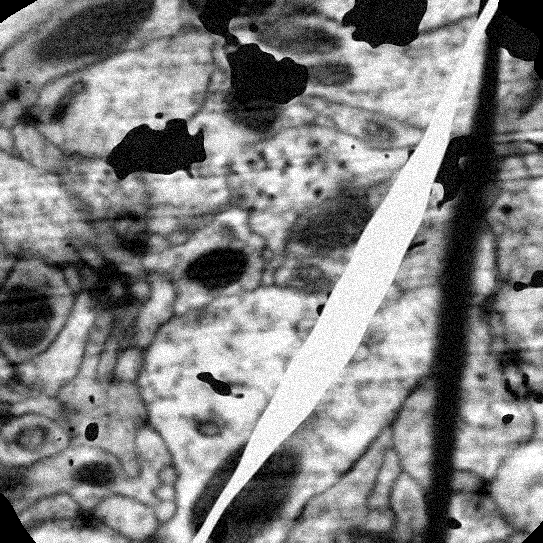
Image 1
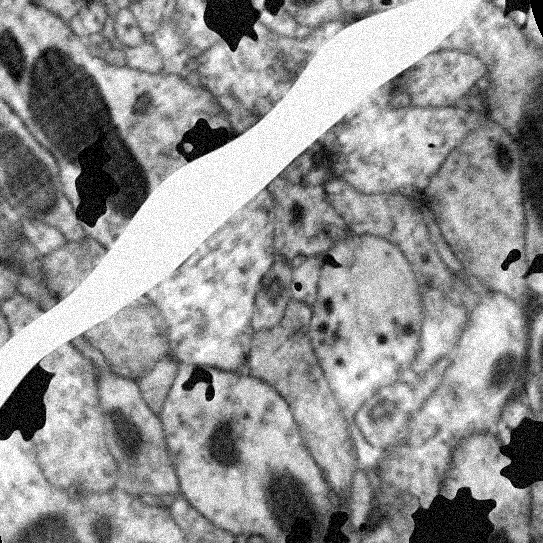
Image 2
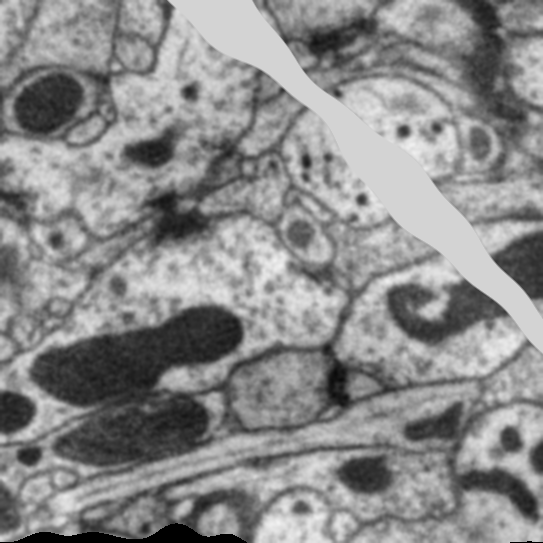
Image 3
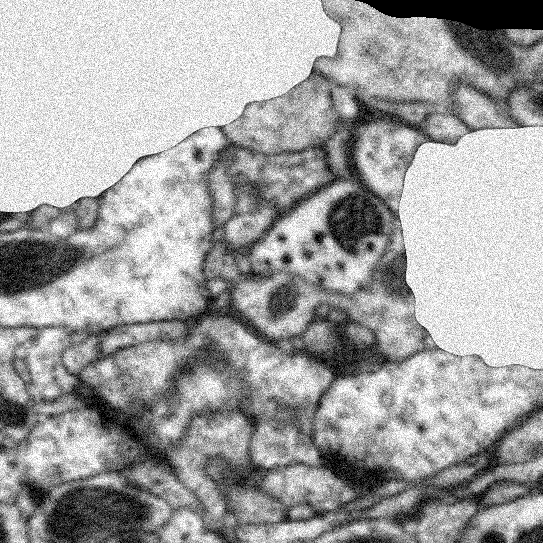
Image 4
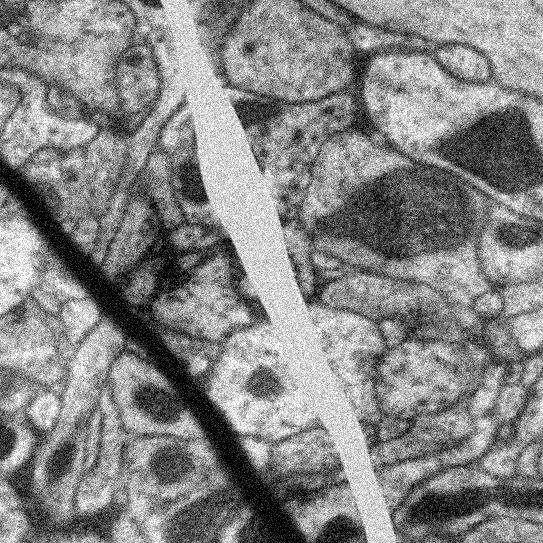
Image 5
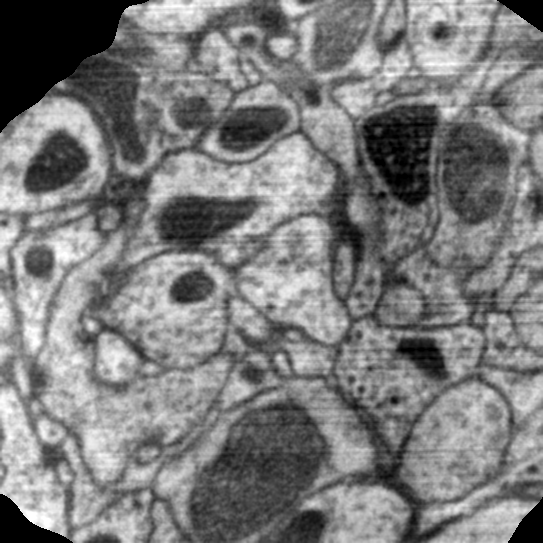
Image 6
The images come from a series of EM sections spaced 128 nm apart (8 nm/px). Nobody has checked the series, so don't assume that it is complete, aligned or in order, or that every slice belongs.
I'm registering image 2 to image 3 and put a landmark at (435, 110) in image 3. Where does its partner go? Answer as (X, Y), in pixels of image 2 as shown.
(405, 363)

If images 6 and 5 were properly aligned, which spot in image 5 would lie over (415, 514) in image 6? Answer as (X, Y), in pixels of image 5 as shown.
(370, 50)

